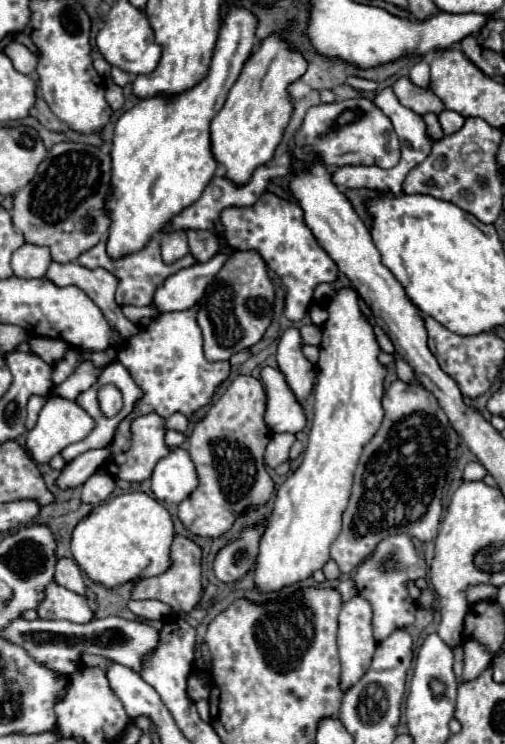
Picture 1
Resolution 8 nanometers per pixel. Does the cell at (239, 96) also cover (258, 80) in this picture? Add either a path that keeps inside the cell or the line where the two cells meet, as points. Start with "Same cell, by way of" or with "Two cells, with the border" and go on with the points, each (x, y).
Same cell, by way of (248, 88)

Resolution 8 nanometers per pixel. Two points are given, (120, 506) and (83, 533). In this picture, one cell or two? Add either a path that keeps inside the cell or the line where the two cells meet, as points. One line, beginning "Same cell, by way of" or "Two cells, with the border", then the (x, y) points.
Same cell, by way of (102, 520)

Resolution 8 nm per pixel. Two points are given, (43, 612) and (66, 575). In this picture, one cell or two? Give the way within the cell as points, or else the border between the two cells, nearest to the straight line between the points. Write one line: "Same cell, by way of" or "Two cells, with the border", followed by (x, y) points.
Two cells, with the border (54, 581), (57, 582), (60, 586), (63, 586), (64, 588), (71, 590), (72, 592), (76, 592), (76, 594), (86, 595)

